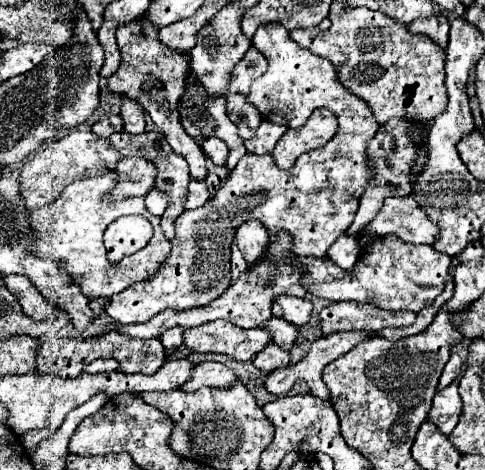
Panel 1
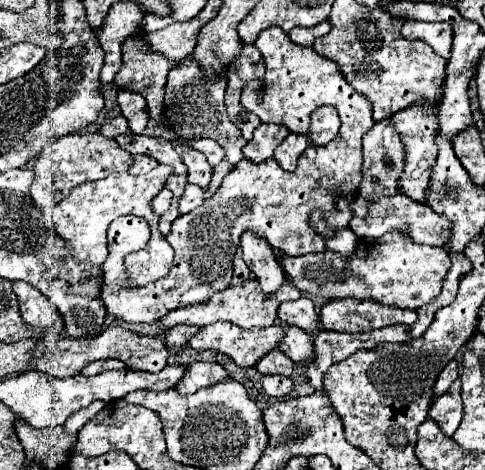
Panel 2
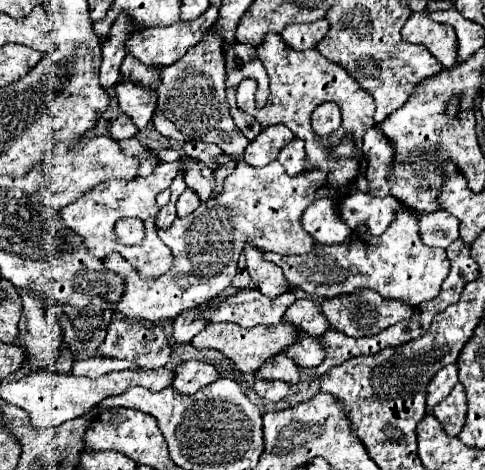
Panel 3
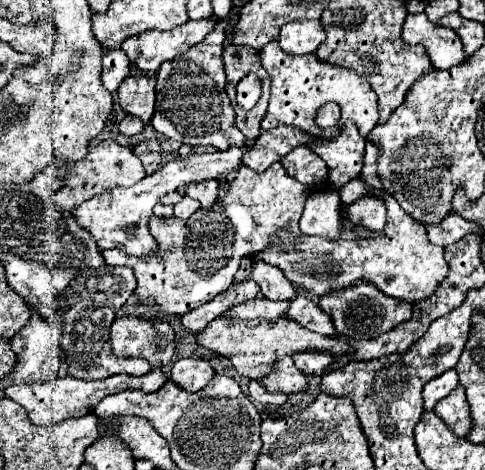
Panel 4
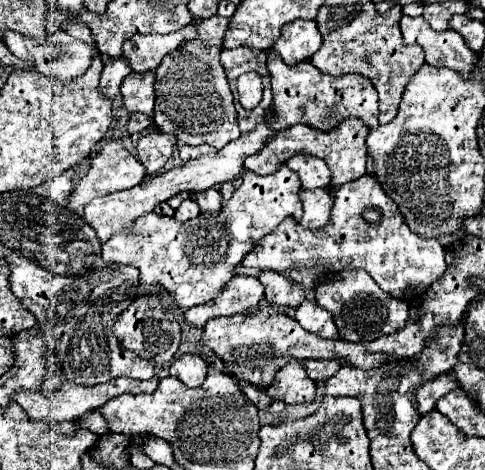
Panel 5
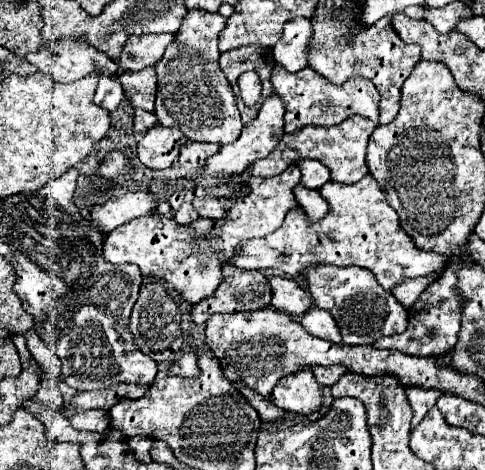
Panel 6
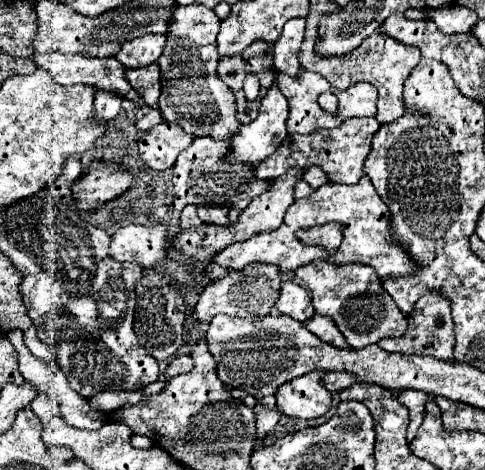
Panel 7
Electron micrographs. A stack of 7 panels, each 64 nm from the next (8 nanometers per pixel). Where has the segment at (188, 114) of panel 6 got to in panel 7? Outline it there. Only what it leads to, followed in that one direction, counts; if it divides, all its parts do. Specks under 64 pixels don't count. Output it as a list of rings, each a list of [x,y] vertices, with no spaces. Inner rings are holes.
[[[202,4],[178,6],[172,12],[172,28],[168,28],[166,46],[158,60],[162,70],[162,94],[158,108],[166,122],[178,122],[194,136],[210,136],[214,140],[228,140],[240,130],[236,118],[236,102],[232,90],[216,74],[220,54],[216,50],[216,34],[220,18],[214,10]]]

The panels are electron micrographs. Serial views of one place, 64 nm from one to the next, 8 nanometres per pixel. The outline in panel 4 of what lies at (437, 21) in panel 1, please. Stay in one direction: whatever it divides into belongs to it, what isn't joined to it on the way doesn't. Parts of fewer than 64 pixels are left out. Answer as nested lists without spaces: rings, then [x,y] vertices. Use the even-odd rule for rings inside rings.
[[[425,12],[408,14],[402,28],[402,40],[406,44],[422,44],[432,66],[438,70],[464,64],[464,58],[468,58],[462,40],[450,28],[434,26]]]

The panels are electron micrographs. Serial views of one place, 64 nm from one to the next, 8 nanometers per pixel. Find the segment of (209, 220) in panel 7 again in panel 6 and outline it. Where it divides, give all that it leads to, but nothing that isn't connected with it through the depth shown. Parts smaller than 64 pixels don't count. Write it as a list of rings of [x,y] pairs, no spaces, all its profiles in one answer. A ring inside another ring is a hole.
[[[202,198],[202,200],[194,202],[194,208],[202,218],[220,220],[226,216],[226,210],[220,206],[220,200],[214,200],[214,198]]]

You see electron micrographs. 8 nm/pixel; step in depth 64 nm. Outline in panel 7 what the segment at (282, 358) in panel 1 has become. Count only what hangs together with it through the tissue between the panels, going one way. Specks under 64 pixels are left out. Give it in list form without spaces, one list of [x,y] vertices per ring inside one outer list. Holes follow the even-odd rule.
[[[316,370],[282,384],[276,392],[278,410],[290,418],[312,420],[324,416],[332,406],[332,396],[322,384],[324,372]]]

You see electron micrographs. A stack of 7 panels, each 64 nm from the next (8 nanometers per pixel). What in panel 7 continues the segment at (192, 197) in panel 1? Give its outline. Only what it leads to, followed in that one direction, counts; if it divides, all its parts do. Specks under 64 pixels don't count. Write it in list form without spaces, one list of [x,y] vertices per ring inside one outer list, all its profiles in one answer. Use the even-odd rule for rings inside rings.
[[[186,206],[180,214],[180,228],[194,228],[194,226],[200,226],[202,222],[198,220],[198,214],[196,214],[196,206]]]

